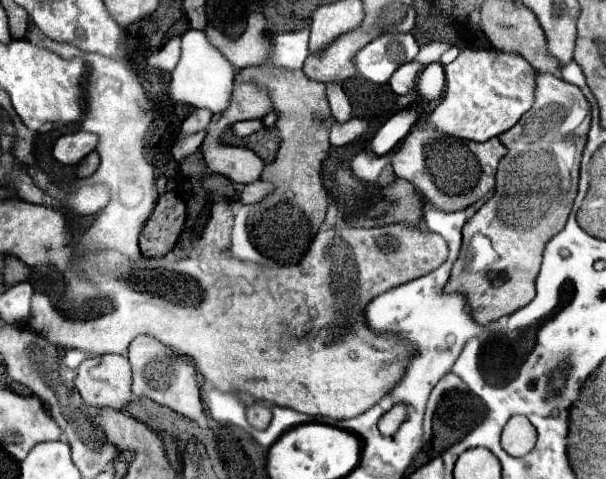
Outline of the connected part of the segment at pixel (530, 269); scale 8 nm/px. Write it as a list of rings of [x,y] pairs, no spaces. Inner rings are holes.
[[[540,73],[536,77],[536,101],[532,109],[524,113],[524,117],[512,129],[500,135],[500,141],[506,145],[508,155],[498,165],[494,197],[486,201],[482,209],[476,211],[476,215],[464,225],[464,245],[460,251],[460,261],[454,267],[454,273],[458,273],[446,287],[448,291],[466,295],[470,315],[476,323],[488,325],[492,321],[498,321],[502,315],[512,315],[534,299],[534,281],[540,271],[546,241],[564,229],[578,193],[578,185],[570,183],[576,183],[574,169],[580,167],[588,129],[590,103],[584,93],[564,79]],[[540,109],[542,117],[546,117],[542,119],[542,125]],[[478,231],[492,239],[492,247],[500,255],[500,261],[496,269],[492,267],[482,273],[470,273],[470,241]]]

